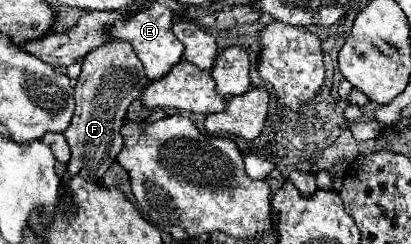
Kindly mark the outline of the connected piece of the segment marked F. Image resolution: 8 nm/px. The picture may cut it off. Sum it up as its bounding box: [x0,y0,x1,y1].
[61,41,147,215]

